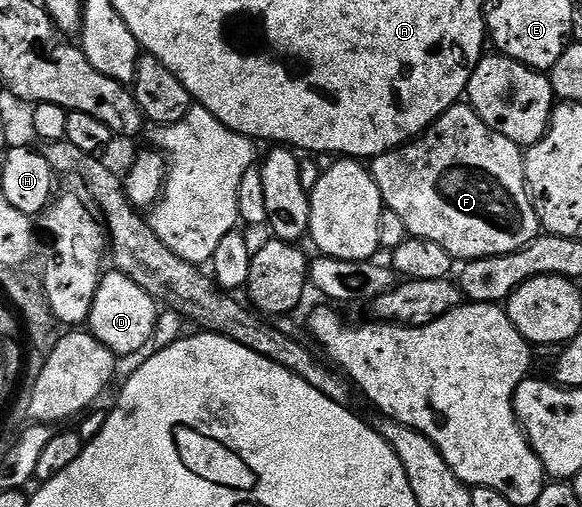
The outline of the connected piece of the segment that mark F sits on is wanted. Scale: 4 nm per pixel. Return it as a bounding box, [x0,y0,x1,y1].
[371,103,542,262]

